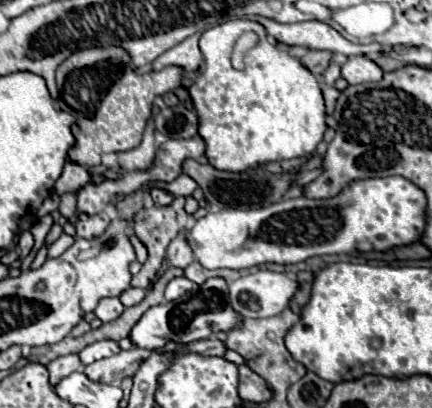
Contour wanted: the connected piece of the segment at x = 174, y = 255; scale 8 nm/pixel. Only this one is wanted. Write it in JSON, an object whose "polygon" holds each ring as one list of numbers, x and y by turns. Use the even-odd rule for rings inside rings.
{"polygon":[[180,230,178,236,170,242,168,252,166,252,166,258,170,260,170,264,178,268,186,268,194,260,192,248,188,248,188,240,184,240,184,232,188,230]]}

